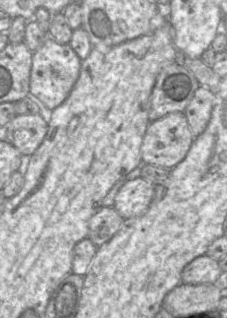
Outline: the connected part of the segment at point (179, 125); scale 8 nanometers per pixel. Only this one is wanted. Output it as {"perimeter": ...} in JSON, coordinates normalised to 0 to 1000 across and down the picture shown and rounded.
{"perimeter":[[[811,352],[656,387],[621,453],[630,516],[758,531],[824,487],[855,440]]]}

